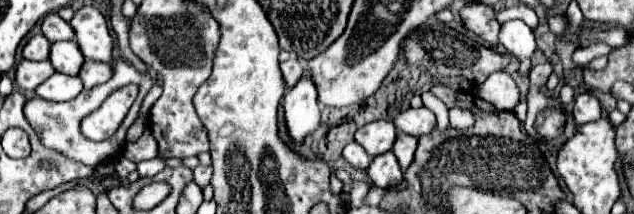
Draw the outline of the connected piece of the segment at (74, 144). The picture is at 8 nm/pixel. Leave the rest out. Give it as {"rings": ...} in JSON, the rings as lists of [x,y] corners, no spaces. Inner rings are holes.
{"rings":[[[120,59],[120,61],[114,65],[114,75],[112,75],[112,79],[110,79],[108,83],[104,83],[104,85],[100,85],[100,87],[94,87],[94,89],[84,89],[76,99],[66,101],[66,103],[46,101],[46,99],[42,99],[42,97],[28,99],[26,105],[24,105],[24,117],[28,119],[28,123],[30,123],[30,125],[34,127],[34,131],[38,133],[38,137],[40,137],[40,141],[42,141],[44,147],[56,149],[56,151],[60,151],[62,155],[66,155],[68,159],[78,161],[78,163],[84,163],[84,165],[96,169],[100,163],[104,163],[104,161],[108,161],[108,159],[118,159],[118,157],[120,157],[120,153],[122,153],[122,149],[124,149],[124,143],[126,143],[126,131],[128,131],[128,127],[134,123],[134,119],[138,117],[140,103],[142,103],[144,95],[150,91],[150,87],[152,87],[152,77],[150,77],[150,75],[138,73],[134,67],[130,67],[126,61]],[[128,83],[136,83],[136,85],[140,87],[140,91],[138,91],[138,97],[136,97],[132,109],[128,111],[124,123],[120,125],[118,133],[116,133],[114,137],[102,141],[102,143],[96,143],[96,141],[86,139],[86,137],[82,135],[82,131],[80,131],[80,121],[82,121],[86,115],[90,115],[94,109],[98,109],[98,107],[102,105],[102,101],[104,101],[112,91],[116,91],[116,89],[120,89],[120,87],[124,87],[124,85],[128,85]]]}

